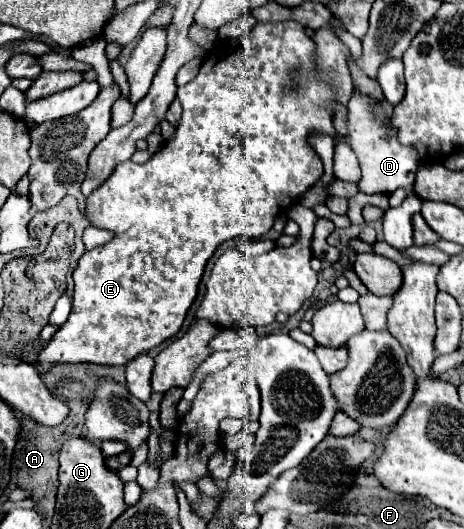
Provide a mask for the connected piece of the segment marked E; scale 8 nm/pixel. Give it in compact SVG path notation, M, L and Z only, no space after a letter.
M256 22L250 34L238 40L235 48L227 43L227 53L225 47L211 53L198 76L178 88L184 114L174 136L148 162L118 164L112 176L86 198L90 224L112 230L114 240L78 260L72 274L72 312L38 356L44 370L54 362L126 364L176 336L214 250L230 238L264 236L274 218L294 206L322 178L322 158L310 146L310 138L314 134L336 138L334 104L338 100L334 84L318 78L314 40L306 34L304 24L292 22Z

